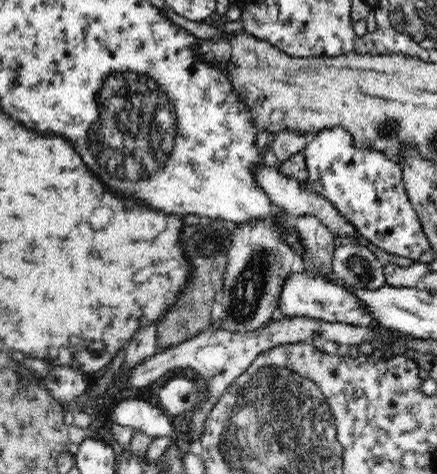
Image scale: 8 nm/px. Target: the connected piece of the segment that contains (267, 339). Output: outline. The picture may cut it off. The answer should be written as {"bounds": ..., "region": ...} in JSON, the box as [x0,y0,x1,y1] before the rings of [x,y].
{"bounds":[111,315,390,445],"region":[[[278,315],[277,319],[268,325],[246,333],[230,333],[222,328],[213,327],[204,329],[193,338],[169,347],[164,352],[158,352],[157,355],[150,357],[146,362],[140,363],[139,367],[132,369],[132,371],[123,371],[124,367],[122,367],[114,377],[111,386],[119,389],[125,387],[140,389],[152,384],[172,369],[192,369],[192,371],[196,371],[203,386],[203,398],[199,401],[190,421],[190,432],[186,434],[188,443],[194,445],[194,443],[200,443],[200,437],[204,433],[204,423],[210,417],[210,411],[215,408],[216,403],[222,401],[221,398],[224,392],[233,385],[237,377],[240,377],[244,371],[250,368],[250,365],[260,353],[269,351],[269,349],[278,347],[278,345],[286,345],[286,343],[312,343],[314,333],[319,333],[324,341],[334,341],[341,347],[343,345],[356,347],[356,345],[364,345],[364,343],[374,343],[374,341],[390,345],[390,342],[384,336],[378,336],[372,328],[340,322],[332,323],[306,316]]]}

